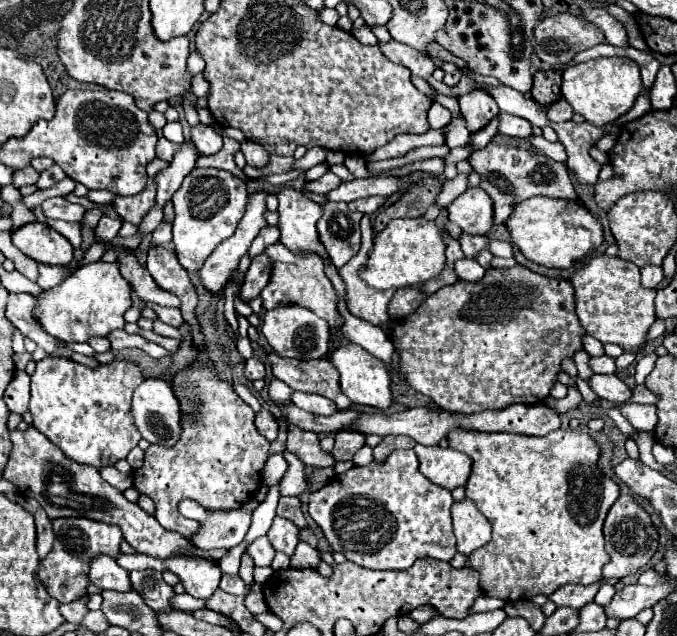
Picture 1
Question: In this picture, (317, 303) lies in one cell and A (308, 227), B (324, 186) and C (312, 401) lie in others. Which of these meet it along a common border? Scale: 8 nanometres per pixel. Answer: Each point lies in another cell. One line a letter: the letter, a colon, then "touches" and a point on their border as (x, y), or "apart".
A: touches (299, 250)
B: apart
C: apart

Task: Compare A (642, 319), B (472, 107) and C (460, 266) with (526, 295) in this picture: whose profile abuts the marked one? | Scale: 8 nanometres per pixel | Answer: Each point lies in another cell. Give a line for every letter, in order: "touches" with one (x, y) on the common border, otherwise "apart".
A: touches (574, 307)
B: apart
C: touches (471, 281)

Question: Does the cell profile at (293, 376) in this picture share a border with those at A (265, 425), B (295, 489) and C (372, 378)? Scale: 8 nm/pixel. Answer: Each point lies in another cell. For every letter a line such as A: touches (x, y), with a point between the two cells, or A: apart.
A: apart
B: apart
C: touches (338, 381)

